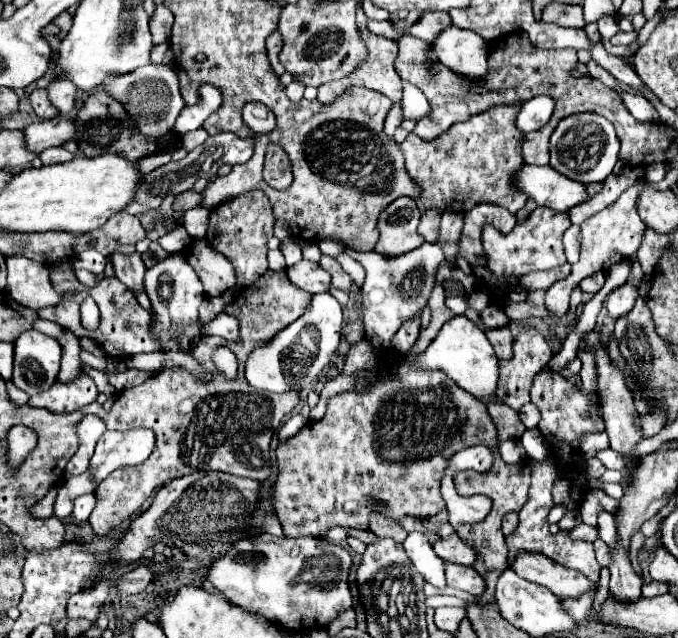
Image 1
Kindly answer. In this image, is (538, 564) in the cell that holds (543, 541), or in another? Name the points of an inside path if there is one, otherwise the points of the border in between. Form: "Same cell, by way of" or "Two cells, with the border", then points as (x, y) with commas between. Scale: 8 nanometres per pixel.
Two cells, with the border (510, 565), (514, 562), (516, 556), (522, 552), (538, 553), (546, 555), (549, 559), (569, 569), (580, 571), (590, 580), (597, 582)

